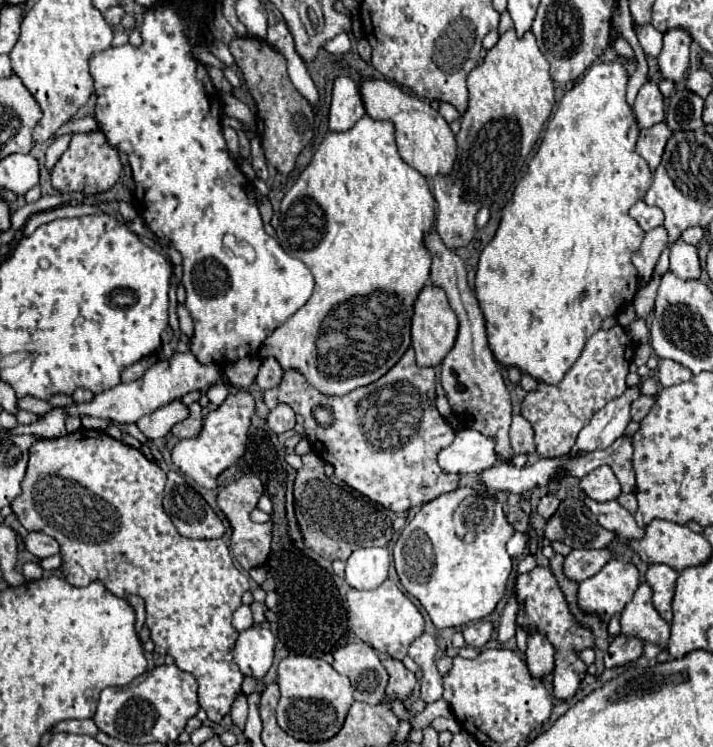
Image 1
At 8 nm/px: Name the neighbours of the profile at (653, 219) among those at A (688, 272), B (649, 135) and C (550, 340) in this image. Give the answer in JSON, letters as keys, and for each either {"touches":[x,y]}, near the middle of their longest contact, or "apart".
{"A":"apart","B":"apart","C":{"touches":[634,218]}}

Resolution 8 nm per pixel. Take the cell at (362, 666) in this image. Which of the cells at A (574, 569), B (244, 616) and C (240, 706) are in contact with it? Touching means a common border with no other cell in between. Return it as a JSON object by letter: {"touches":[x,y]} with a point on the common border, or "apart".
{"A":"apart","B":"apart","C":"apart"}

